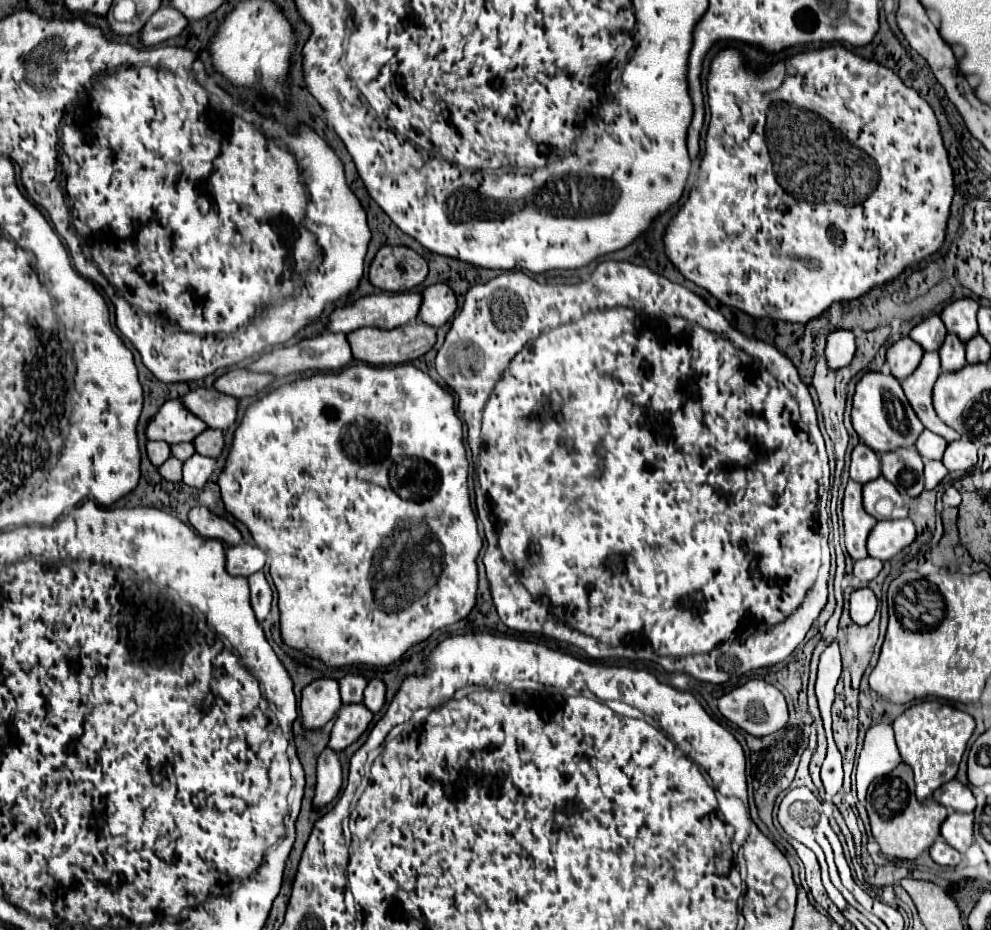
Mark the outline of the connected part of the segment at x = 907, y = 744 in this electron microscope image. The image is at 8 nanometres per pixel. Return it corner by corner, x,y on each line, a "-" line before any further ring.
922,700
910,706
904,714
894,720
896,744
902,760
912,766
916,778
916,798
924,800
932,796
942,784
952,780
958,772
966,744
974,732
974,718
962,710
952,708
940,700

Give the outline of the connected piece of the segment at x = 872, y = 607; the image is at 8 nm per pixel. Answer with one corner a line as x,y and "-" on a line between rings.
860,588
854,590
850,596
850,618
864,626
868,624
876,614
876,596
870,588

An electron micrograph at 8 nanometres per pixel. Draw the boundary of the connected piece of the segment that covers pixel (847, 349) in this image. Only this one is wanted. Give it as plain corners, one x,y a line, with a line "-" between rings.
836,330
828,336
826,342
826,360
830,368
848,366
854,356
854,332
852,330

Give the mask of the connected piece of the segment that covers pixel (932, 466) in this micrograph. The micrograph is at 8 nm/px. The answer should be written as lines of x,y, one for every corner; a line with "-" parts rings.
928,460
924,466
924,478
926,478
926,488
934,488
942,482
942,478
948,474
946,466
940,460

